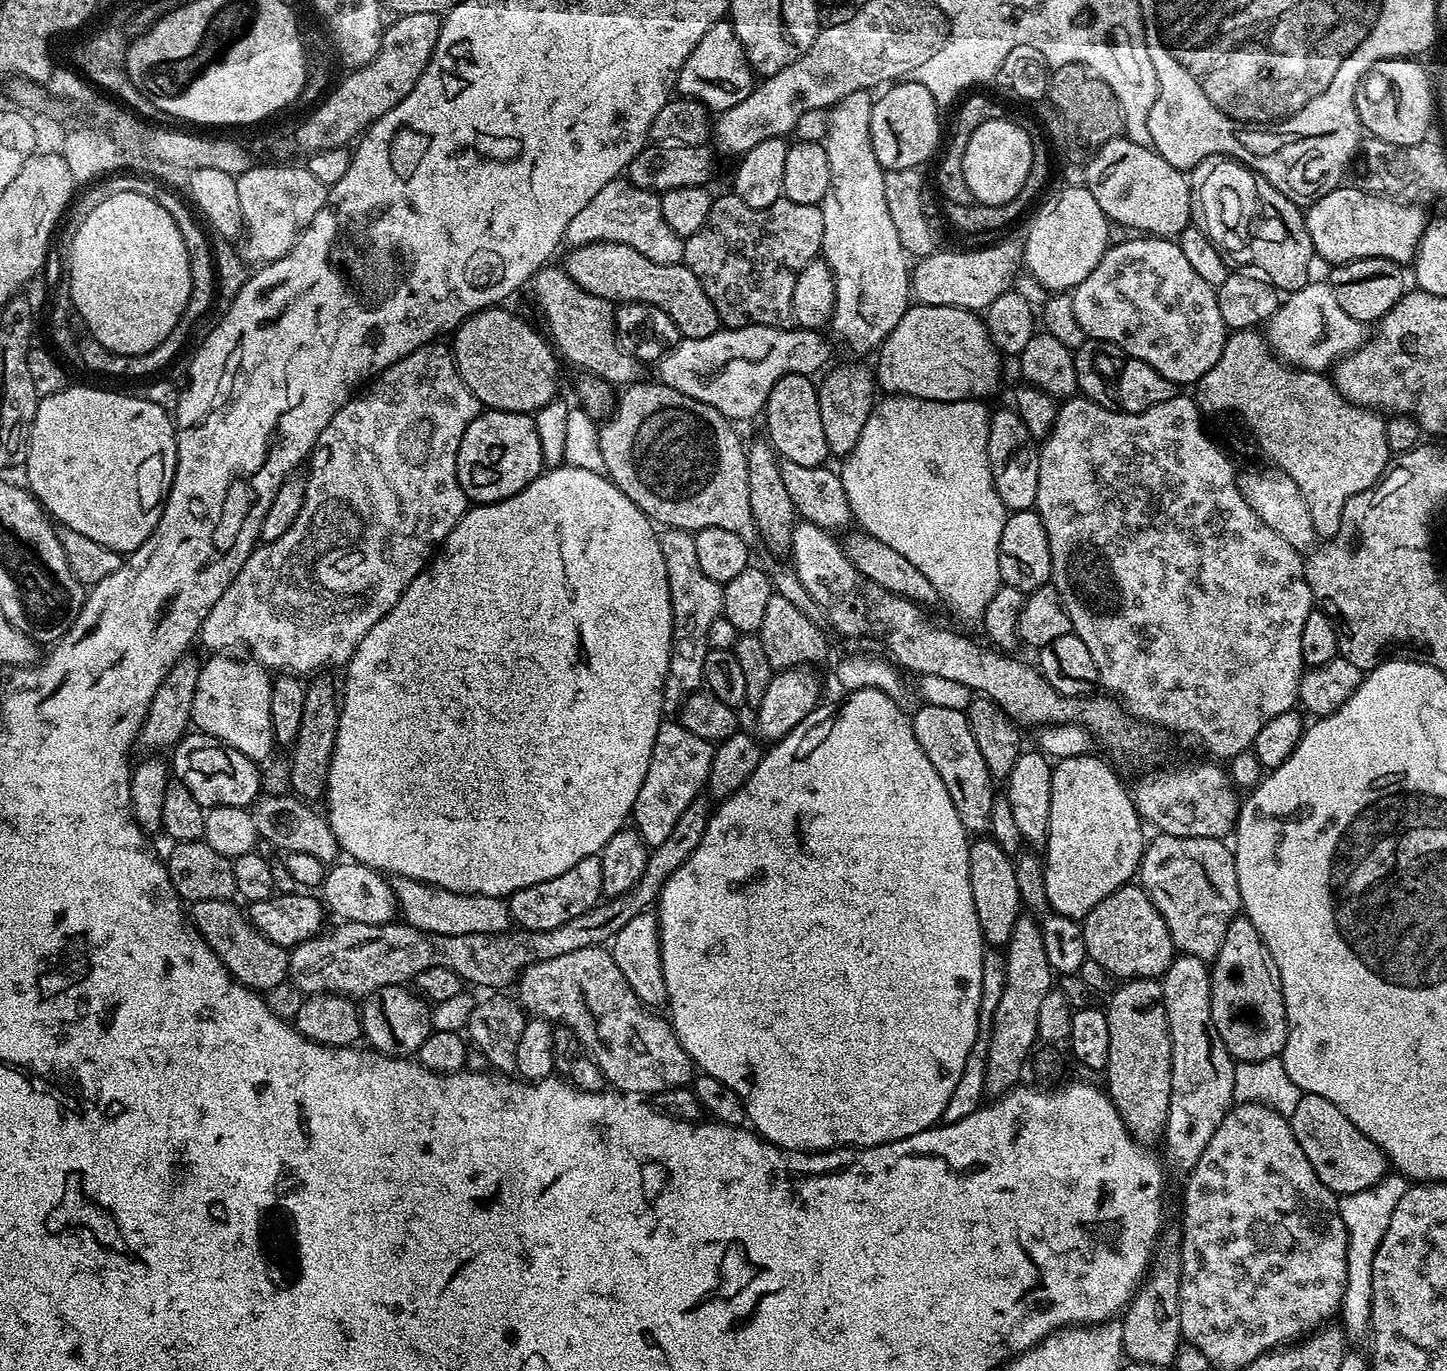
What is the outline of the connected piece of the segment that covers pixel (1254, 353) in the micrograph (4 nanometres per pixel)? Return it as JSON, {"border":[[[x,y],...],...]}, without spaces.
{"border":[[[1236,330],[1229,335],[1224,341],[1222,358],[1218,358],[1194,385],[1196,405],[1205,421],[1213,420],[1230,439],[1240,444],[1261,448],[1275,467],[1294,478],[1294,486],[1302,490],[1302,498],[1306,498],[1306,506],[1310,506],[1317,537],[1321,541],[1330,540],[1338,534],[1346,502],[1350,502],[1354,494],[1375,488],[1389,467],[1385,417],[1379,411],[1351,404],[1324,372],[1305,372],[1303,368],[1285,364],[1269,348],[1267,339],[1258,333]]]}

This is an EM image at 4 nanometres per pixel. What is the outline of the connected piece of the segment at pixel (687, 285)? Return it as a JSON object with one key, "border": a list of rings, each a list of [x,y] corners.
{"border":[[[614,242],[582,244],[571,251],[562,267],[570,274],[570,278],[574,278],[574,282],[578,282],[578,286],[582,286],[582,290],[620,304],[658,306],[658,310],[670,314],[681,337],[686,339],[708,338],[722,328],[718,310],[714,310],[714,302],[706,298],[702,282],[698,282],[696,275],[683,262],[650,262],[650,258],[638,254],[638,250]]]}

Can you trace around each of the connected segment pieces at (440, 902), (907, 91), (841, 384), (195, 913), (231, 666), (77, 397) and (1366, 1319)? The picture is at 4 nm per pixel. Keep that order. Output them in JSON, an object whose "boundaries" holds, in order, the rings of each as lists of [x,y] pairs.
{"boundaries":[[[[397,879],[394,884],[398,912],[407,923],[423,932],[457,936],[458,934],[486,934],[498,936],[509,931],[510,917],[507,903],[498,896],[475,896],[435,888],[421,880]]],[[[911,78],[901,79],[891,86],[885,87],[880,93],[882,93],[880,97],[878,95],[875,97],[872,105],[872,117],[870,118],[870,138],[874,146],[874,158],[878,158],[881,166],[889,172],[906,170],[907,168],[919,169],[921,167],[920,164],[926,163],[932,155],[935,157],[941,147],[941,105],[936,103],[935,98],[930,94],[930,90],[926,90],[926,86],[922,86],[918,81]]],[[[840,364],[837,368],[831,368],[823,373],[824,381],[819,381],[818,406],[829,453],[833,457],[843,458],[854,450],[858,437],[862,434],[862,426],[866,426],[866,418],[870,418],[878,396],[878,385],[873,373],[869,369],[867,372],[860,364]]],[[[231,899],[198,901],[190,908],[190,923],[200,931],[202,939],[212,947],[212,952],[226,966],[226,970],[239,984],[255,988],[265,994],[272,987],[288,980],[289,949],[270,942],[252,925],[251,919]]],[[[216,654],[212,660],[204,660],[198,674],[198,686],[194,690],[194,706],[192,707],[192,724],[195,731],[205,732],[208,736],[218,738],[226,746],[238,750],[238,754],[246,754],[246,758],[263,762],[271,754],[276,744],[274,726],[270,722],[270,690],[273,677],[263,664],[251,658],[239,660],[236,654]]],[[[84,384],[69,386],[39,401],[29,434],[28,457],[22,468],[28,471],[28,491],[57,525],[127,554],[150,538],[172,488],[176,473],[174,420],[162,406],[154,406],[154,402],[146,402],[138,394],[127,396],[124,392],[107,392]]],[[[1389,1174],[1382,1177],[1374,1186],[1366,1190],[1358,1190],[1358,1194],[1339,1197],[1340,1220],[1348,1231],[1348,1249],[1346,1250],[1346,1290],[1342,1294],[1338,1320],[1349,1341],[1369,1335],[1372,1323],[1374,1254],[1378,1252],[1382,1234],[1386,1234],[1386,1226],[1390,1226],[1390,1214],[1394,1214],[1394,1206],[1398,1206],[1402,1194],[1406,1194],[1409,1187],[1409,1181],[1405,1177]]]]}

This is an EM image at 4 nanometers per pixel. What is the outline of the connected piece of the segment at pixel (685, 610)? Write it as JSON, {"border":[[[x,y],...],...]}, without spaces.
{"border":[[[677,528],[659,533],[662,558],[666,558],[670,602],[672,603],[672,657],[664,679],[664,710],[679,713],[684,699],[704,683],[704,663],[710,647],[710,626],[724,611],[724,589],[714,578],[706,578],[698,566],[698,553],[694,551],[694,535]]]}

